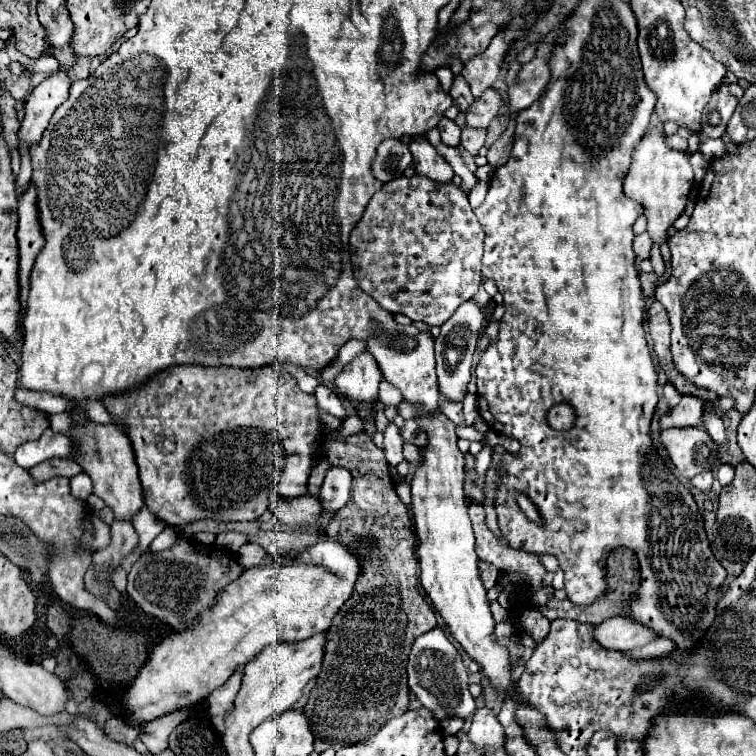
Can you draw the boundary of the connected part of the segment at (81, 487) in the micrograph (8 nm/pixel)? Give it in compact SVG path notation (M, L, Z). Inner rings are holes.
M77 473L71 481L71 493L77 497L77 499L85 499L89 493L91 493L91 479L85 475L85 473Z

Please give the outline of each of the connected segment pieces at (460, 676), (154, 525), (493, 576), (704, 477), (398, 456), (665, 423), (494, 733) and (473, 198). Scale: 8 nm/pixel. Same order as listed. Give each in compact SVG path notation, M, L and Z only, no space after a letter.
M435 627L415 639L407 663L407 675L409 675L409 689L423 703L423 707L429 707L429 711L433 711L433 717L439 723L449 717L459 717L467 721L473 715L475 699L469 693L467 667L463 663L461 653L455 649L455 645L451 643L451 639L443 629Z
M143 507L135 519L133 519L133 527L137 529L137 535L139 535L139 555L145 555L149 551L149 545L151 541L167 527L163 521L155 519L155 515L149 513L147 507Z
M479 561L479 573L481 573L481 581L483 581L485 589L495 587L495 583L499 579L499 569L495 569L493 565L489 565L485 561Z
M705 471L705 473L699 473L691 479L691 485L703 493L709 493L711 491L711 483L713 483L713 475L711 471Z
M389 421L383 435L385 435L385 457L389 465L401 463L403 461L403 437L399 433L399 427L393 421Z
M683 397L677 407L671 407L669 413L665 413L659 419L659 429L695 427L701 421L701 415L703 415L703 401L697 397Z
M487 707L475 711L467 737L475 747L503 747L505 749L505 731L501 723L497 721L497 717L493 715L493 711Z
M479 181L475 187L473 187L473 191L469 193L469 203L471 203L471 207L477 207L479 203L483 203L483 199L485 199L485 193L487 193L487 183L485 181Z

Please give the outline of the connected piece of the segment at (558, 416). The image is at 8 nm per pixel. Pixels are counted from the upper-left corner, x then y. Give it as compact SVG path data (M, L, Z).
M561 403L549 411L549 425L553 429L569 429L575 423L575 411L571 405Z

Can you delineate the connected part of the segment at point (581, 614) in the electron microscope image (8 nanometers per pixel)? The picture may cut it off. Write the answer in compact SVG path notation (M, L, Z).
M617 547L609 557L607 557L607 565L605 565L605 581L607 581L607 591L595 599L593 605L585 605L585 607L577 607L575 603L569 603L567 599L565 601L559 601L559 599L549 599L543 607L541 607L541 613L545 613L545 617L549 621L553 619L573 619L573 621L581 621L581 623L601 623L605 619L611 619L611 617L625 617L629 615L629 607L631 603L637 599L637 589L639 589L639 567L637 567L637 555L627 549L627 547Z

